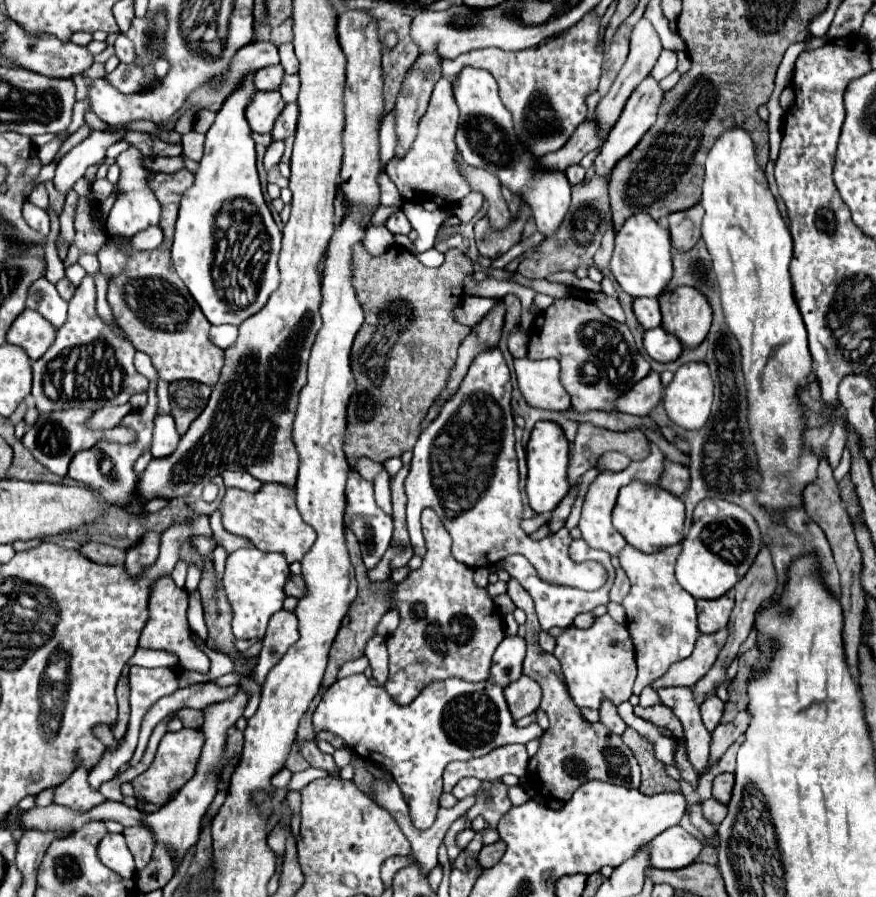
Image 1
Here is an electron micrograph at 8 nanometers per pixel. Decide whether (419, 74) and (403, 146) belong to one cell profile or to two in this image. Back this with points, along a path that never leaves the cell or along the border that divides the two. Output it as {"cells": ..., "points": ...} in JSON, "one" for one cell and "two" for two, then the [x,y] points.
{"cells":"one","points":[[408,110]]}

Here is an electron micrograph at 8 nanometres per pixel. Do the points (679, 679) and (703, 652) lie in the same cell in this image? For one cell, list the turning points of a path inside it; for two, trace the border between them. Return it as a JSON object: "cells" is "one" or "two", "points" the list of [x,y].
{"cells":"one","points":[[695,669]]}

